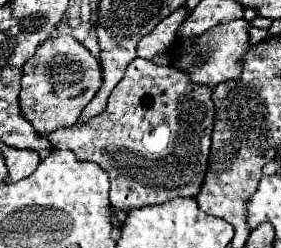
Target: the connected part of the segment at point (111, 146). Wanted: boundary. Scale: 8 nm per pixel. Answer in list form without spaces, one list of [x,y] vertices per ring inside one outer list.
[[[133,59],[127,65],[123,79],[109,95],[107,109],[89,119],[85,125],[73,125],[49,133],[55,149],[71,149],[79,159],[97,163],[111,179],[111,203],[115,209],[131,211],[135,207],[159,205],[175,197],[195,197],[207,173],[207,159],[211,147],[215,105],[207,85],[195,85],[183,71],[163,67],[149,59]]]

